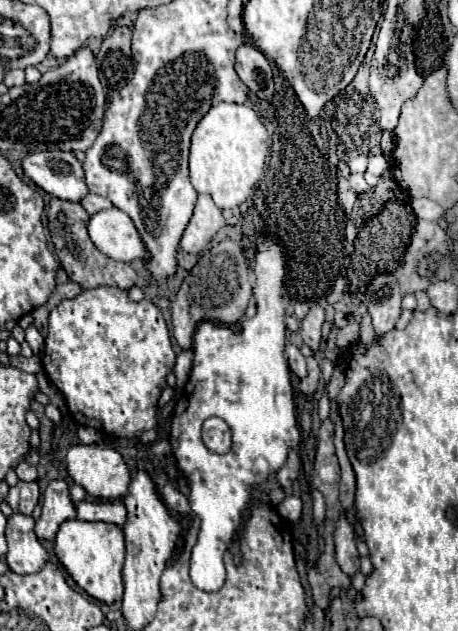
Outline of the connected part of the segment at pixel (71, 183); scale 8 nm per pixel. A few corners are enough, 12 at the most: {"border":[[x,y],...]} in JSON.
{"border":[[30,152],[24,174],[54,198],[88,194],[72,152]]}

